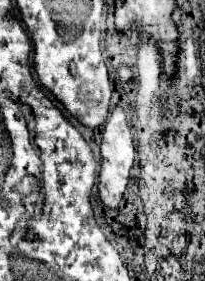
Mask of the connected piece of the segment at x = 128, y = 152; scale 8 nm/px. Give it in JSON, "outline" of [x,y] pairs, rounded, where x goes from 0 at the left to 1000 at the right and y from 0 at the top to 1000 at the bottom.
{"outline":[[[561,384],[512,441],[502,463],[502,498],[493,498],[493,605],[483,605],[483,705],[502,719],[502,733],[522,740],[571,740],[600,683],[620,669],[629,648],[629,612],[659,569],[659,505],[649,505],[649,470],[639,470],[639,434],[610,406],[600,384]]]}

